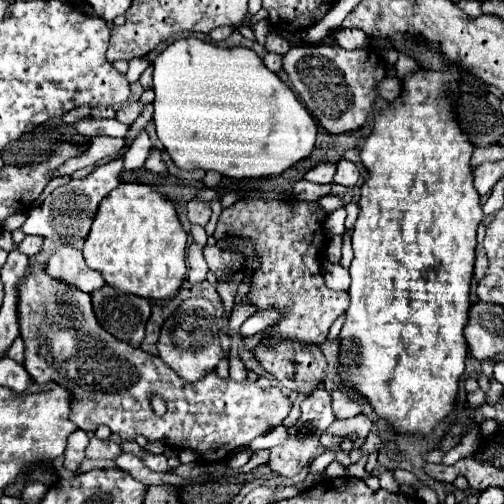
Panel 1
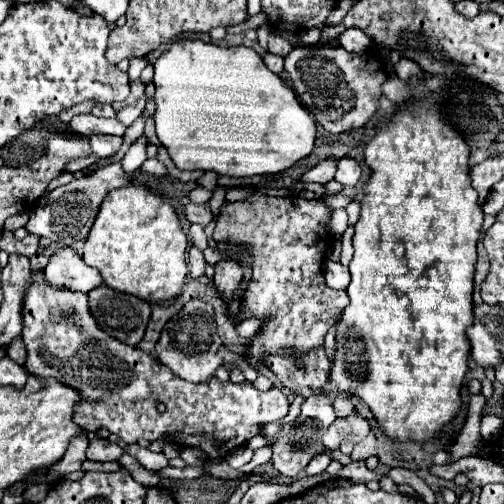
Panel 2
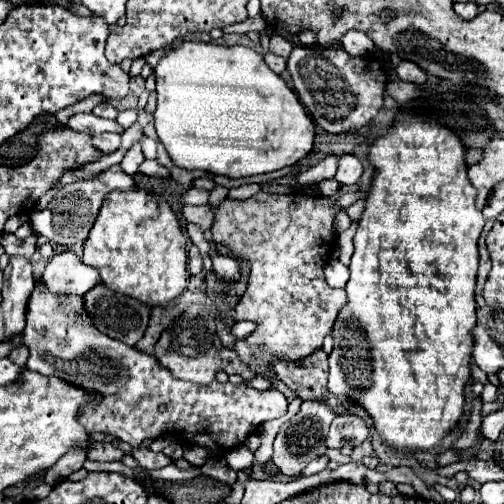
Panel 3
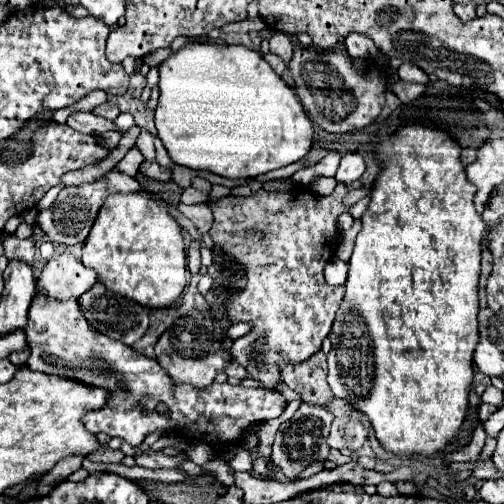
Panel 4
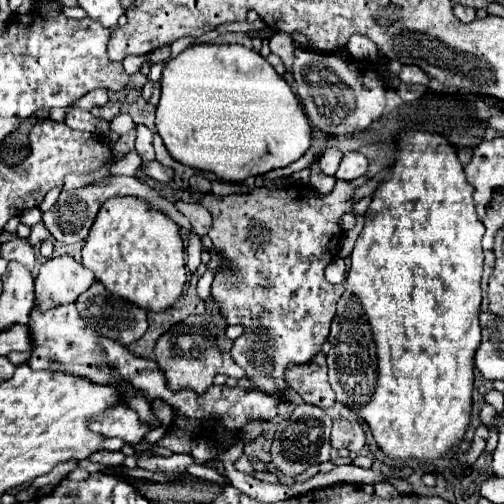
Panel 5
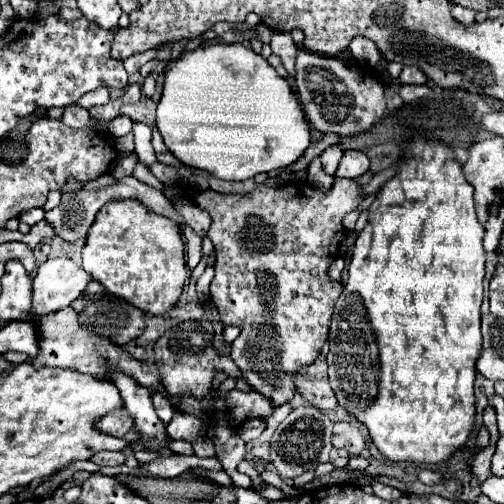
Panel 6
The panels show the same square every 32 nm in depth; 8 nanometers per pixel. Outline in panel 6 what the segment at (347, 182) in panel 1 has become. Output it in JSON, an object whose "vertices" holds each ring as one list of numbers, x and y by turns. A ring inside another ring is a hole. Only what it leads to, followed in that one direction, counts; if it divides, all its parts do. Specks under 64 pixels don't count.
{"vertices":[[346,150,342,160,340,160,340,166,336,170,336,176,340,176,340,178,358,178,368,168,370,168,370,160,368,160,368,156,364,152]]}

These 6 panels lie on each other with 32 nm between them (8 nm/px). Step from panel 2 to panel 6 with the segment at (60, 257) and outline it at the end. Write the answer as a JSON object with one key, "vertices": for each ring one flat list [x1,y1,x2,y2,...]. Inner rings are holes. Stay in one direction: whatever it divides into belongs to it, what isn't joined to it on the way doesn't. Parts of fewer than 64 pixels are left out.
{"vertices":[[50,258,32,282,30,316,46,316,70,306,86,288,90,274,70,258]]}

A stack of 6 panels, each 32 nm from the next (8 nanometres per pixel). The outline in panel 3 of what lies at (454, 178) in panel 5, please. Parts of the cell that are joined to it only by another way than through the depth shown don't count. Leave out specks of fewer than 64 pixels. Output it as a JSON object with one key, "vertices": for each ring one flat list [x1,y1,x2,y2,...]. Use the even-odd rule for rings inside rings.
{"vertices":[[400,120,388,130,384,136,380,136,368,150,370,162,376,166,376,176,372,180,372,186,368,190,366,208,358,222,358,232,354,236,354,254,350,262,350,280,346,284,348,302,338,312,338,318,332,328,332,340,334,348,328,356,330,364,330,376,328,376,328,388,332,394,346,398,350,402,356,402,356,406,364,408,370,418,374,420,374,428,380,434,380,438,394,450,432,450,458,426,462,414,464,414,464,390,470,384,470,358,474,348,474,336,472,330,476,326,476,274,478,274,478,240,480,232,484,228,482,212,476,210,474,198,476,188,470,184,466,176,466,164,464,164,464,146,448,128,442,128,432,122,422,120]]}

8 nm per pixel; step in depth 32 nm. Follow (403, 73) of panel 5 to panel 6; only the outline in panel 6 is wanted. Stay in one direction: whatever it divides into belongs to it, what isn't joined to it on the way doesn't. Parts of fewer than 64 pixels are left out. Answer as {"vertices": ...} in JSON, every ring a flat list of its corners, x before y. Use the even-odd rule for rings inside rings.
{"vertices":[[404,66,402,74,400,74,400,82,402,82,402,84,426,84,428,78,426,78,418,68]]}

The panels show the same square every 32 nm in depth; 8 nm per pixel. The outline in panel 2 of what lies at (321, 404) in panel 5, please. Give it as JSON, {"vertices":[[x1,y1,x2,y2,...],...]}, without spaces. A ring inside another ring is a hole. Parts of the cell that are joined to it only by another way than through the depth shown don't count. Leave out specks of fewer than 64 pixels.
{"vertices":[[314,348,304,356,288,356,288,354,264,354,264,364,276,374,276,378,296,392,302,398,316,396,324,392,324,384,328,382,330,362,326,358,324,348]]}

